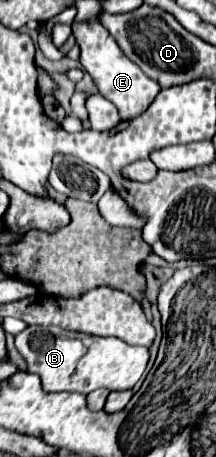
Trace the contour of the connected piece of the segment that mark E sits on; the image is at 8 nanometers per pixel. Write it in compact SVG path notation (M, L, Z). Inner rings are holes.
M95 21L74 22L72 34L79 45L81 55L81 65L85 71L95 79L101 95L105 95L115 107L119 109L121 119L129 121L147 111L147 107L155 101L155 95L159 95L161 85L147 77L139 65L135 65L129 57L123 55L115 39L106 28L95 28Z

